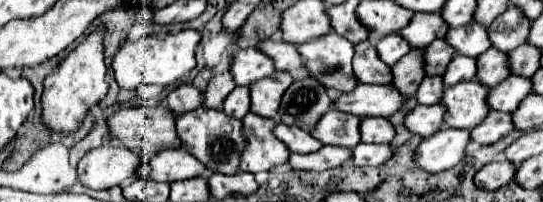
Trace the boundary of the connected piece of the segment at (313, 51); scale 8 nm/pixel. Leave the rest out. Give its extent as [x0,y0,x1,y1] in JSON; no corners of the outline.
[297,35,359,93]

